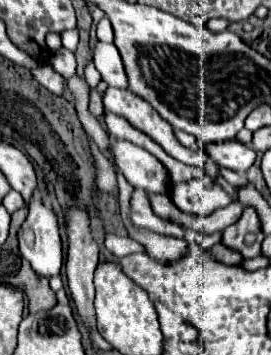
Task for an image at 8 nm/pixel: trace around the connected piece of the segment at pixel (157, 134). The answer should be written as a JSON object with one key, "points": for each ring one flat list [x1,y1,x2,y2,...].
{"points":[[108,88,104,94,104,108,112,114,118,114,122,118,126,118,134,128,138,128,140,132,148,134,154,142,158,142,172,158,184,162,184,164,192,164,202,168,206,162,206,154,204,152,194,152,192,148,184,148,176,136,172,126,162,120,154,108,150,108,142,98,134,96,130,90,120,90,120,88]]}

